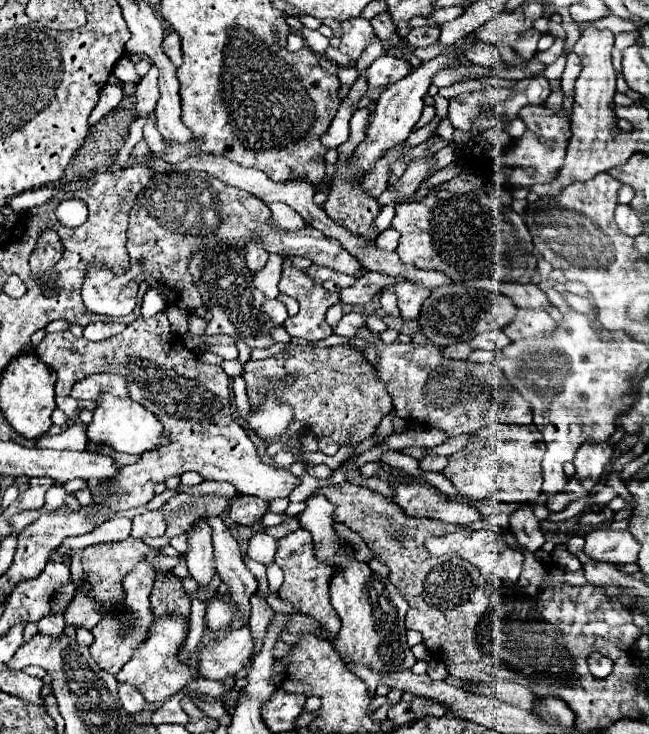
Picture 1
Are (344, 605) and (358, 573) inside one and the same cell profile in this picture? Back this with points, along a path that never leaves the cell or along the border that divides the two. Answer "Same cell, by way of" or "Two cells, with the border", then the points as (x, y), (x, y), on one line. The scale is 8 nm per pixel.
Same cell, by way of (341, 604), (348, 589)

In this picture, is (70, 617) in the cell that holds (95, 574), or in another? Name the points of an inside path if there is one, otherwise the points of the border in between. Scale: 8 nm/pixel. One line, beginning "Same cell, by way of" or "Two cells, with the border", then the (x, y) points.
Two cells, with the border (82, 582), (87, 580), (91, 583), (93, 595), (99, 602), (99, 609), (102, 614)

